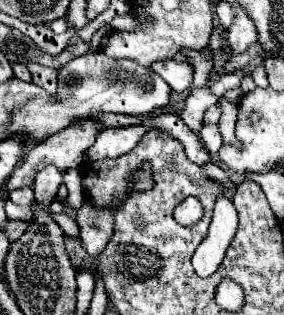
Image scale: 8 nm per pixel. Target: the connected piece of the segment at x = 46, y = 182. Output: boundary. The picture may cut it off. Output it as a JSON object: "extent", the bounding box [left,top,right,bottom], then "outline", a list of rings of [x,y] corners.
{"extent":[33,165,63,209],"outline":[[[47,165],[45,169],[41,169],[35,177],[33,183],[33,191],[35,191],[35,199],[43,209],[49,209],[51,201],[57,197],[57,189],[63,183],[63,175],[55,165]]]}

